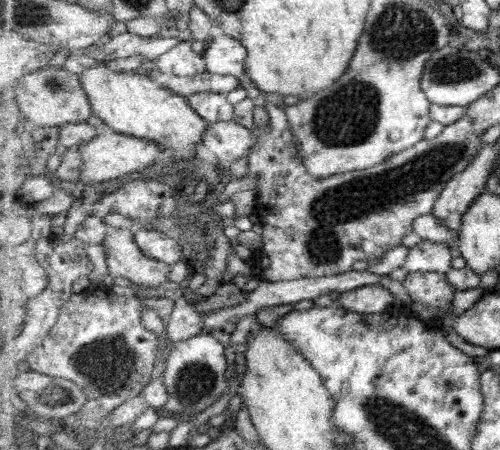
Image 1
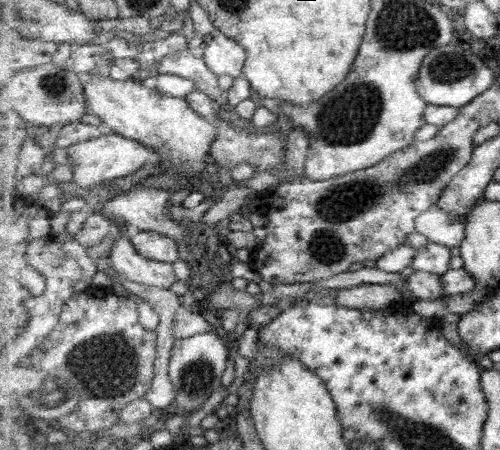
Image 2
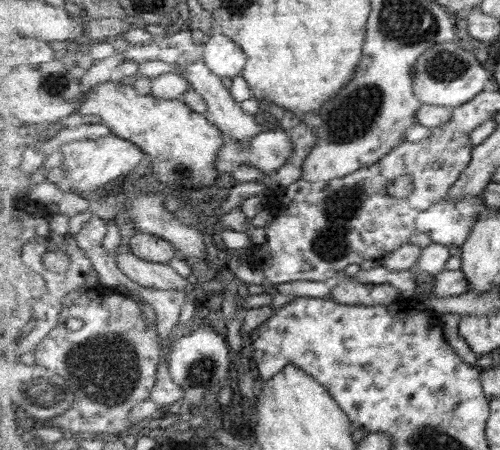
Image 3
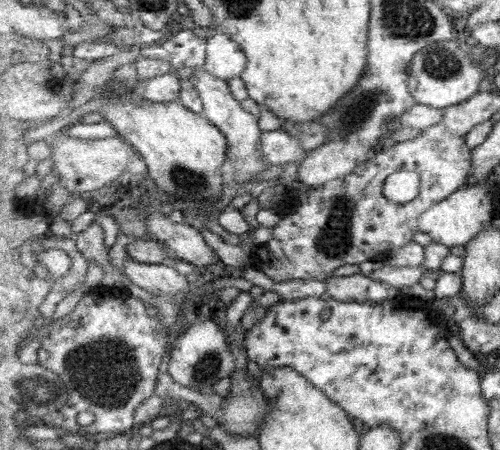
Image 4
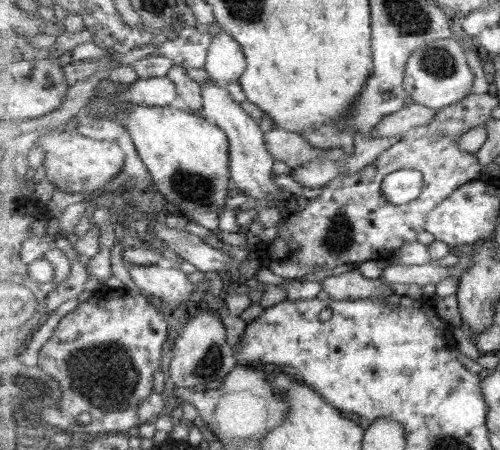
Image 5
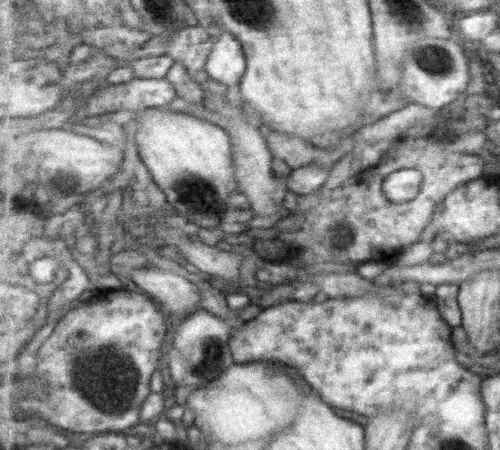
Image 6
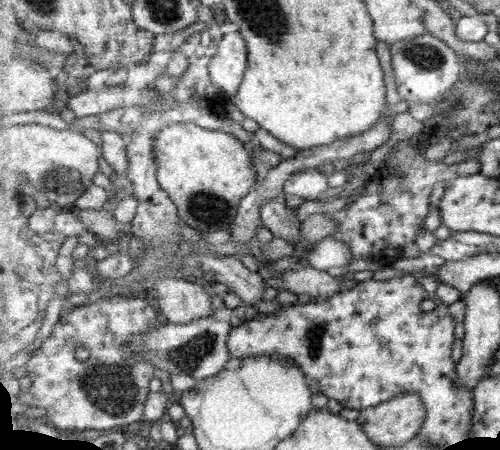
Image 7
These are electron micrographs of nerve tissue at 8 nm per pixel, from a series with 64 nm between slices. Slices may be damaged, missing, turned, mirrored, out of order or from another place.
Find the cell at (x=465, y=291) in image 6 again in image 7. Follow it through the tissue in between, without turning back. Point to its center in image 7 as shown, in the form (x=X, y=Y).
(x=484, y=323)

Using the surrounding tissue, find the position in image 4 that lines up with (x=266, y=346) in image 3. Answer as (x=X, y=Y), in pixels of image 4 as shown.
(x=266, y=346)

